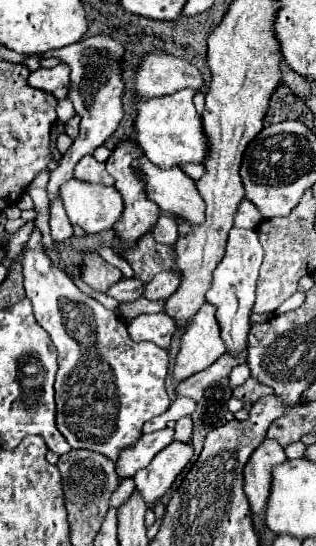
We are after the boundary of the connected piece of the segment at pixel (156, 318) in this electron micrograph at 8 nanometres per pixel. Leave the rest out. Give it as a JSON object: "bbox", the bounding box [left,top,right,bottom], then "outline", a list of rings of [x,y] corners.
{"bbox":[127,312,177,350],"outline":[[[163,312],[141,314],[141,316],[133,318],[131,322],[127,322],[127,332],[129,332],[131,340],[153,342],[153,344],[157,344],[159,348],[165,348],[165,350],[169,348],[175,330],[177,330],[177,326]]]}

